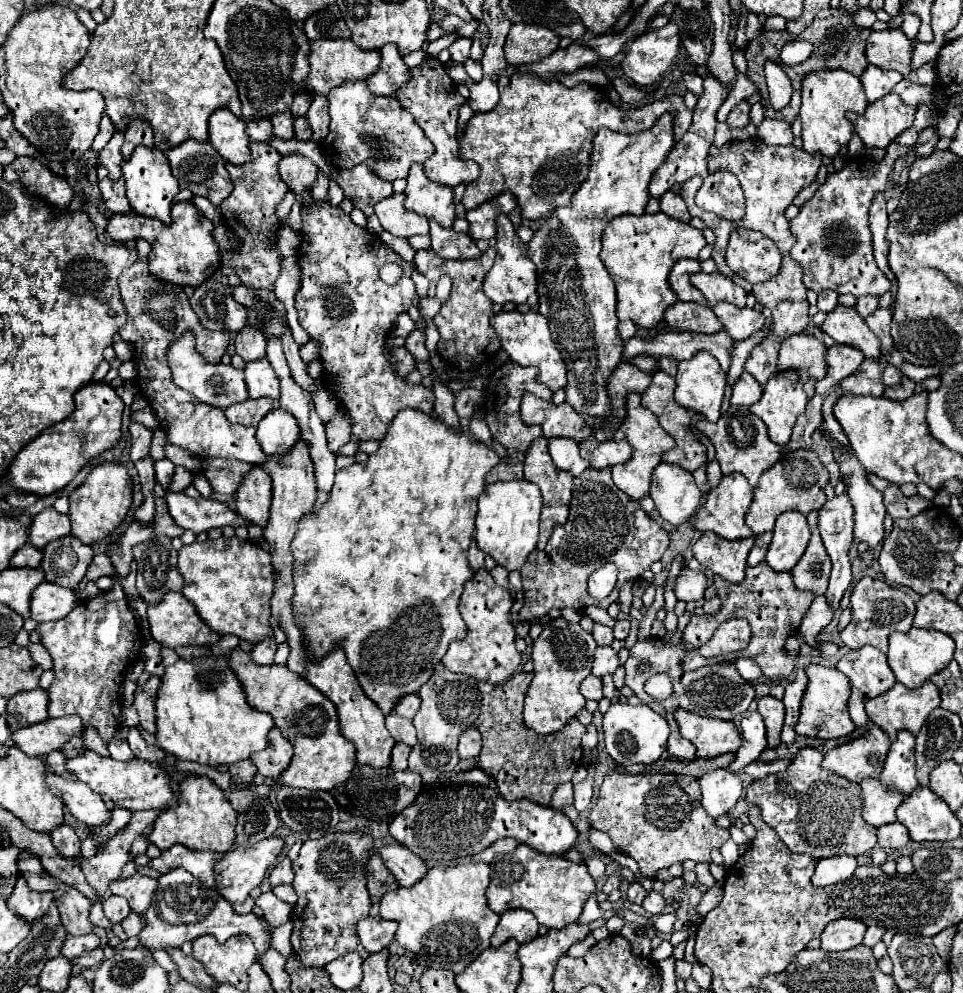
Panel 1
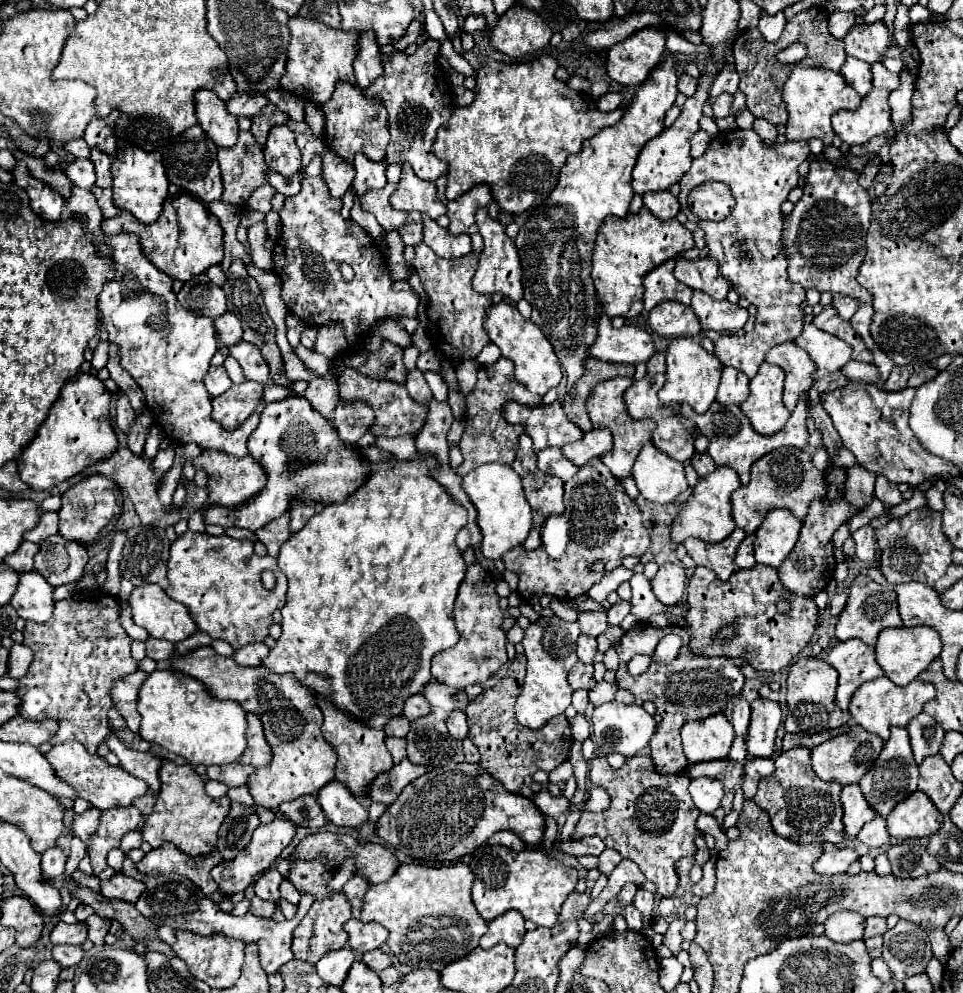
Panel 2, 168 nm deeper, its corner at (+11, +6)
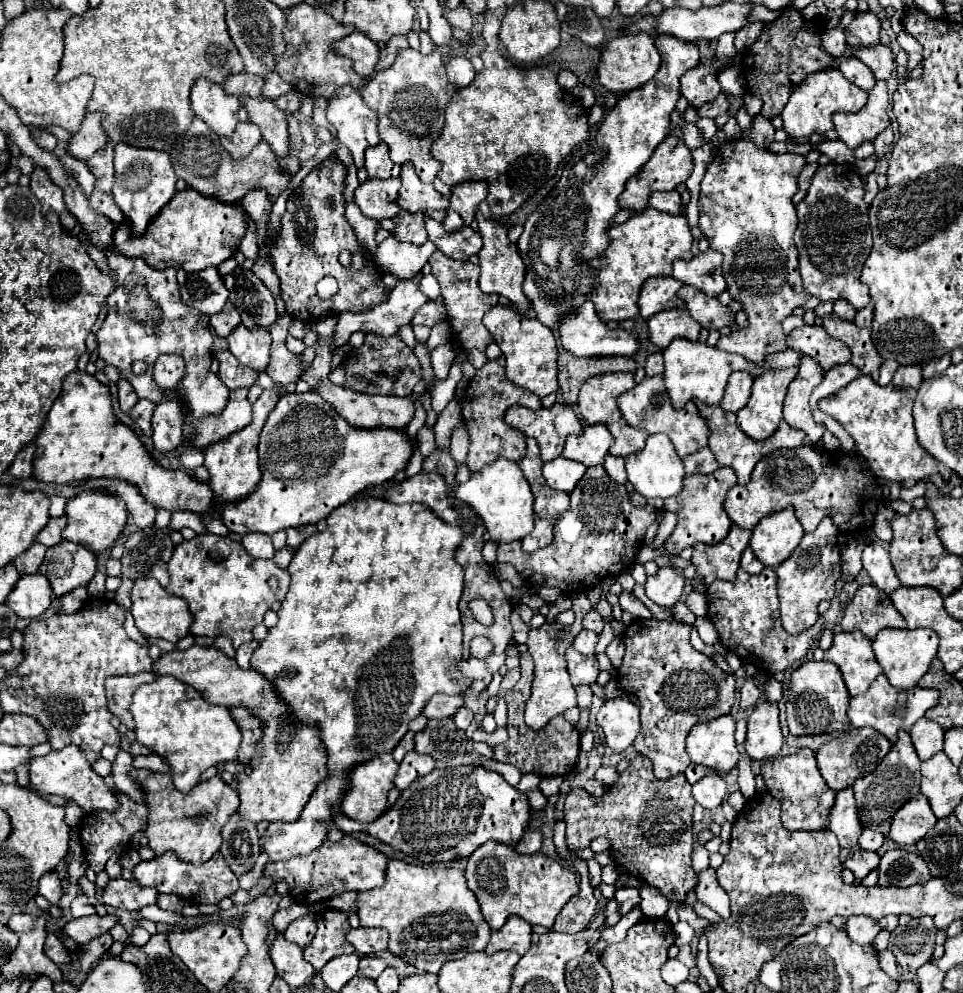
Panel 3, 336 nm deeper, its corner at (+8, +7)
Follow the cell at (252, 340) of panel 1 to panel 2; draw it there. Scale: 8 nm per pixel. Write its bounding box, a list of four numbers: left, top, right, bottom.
[215,311,243,347]

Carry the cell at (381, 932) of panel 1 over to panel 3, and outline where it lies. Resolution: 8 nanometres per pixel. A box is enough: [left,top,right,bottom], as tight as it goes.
[346,928,388,954]

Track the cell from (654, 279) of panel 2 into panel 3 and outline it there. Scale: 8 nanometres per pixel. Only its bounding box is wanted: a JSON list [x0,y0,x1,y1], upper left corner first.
[640,276,686,318]

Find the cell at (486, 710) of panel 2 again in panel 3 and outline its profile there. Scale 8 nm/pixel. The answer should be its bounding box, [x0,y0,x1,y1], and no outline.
[492,654,580,776]

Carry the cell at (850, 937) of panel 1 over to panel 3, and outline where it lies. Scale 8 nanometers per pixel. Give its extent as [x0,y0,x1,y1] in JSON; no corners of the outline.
[846,916,880,944]

